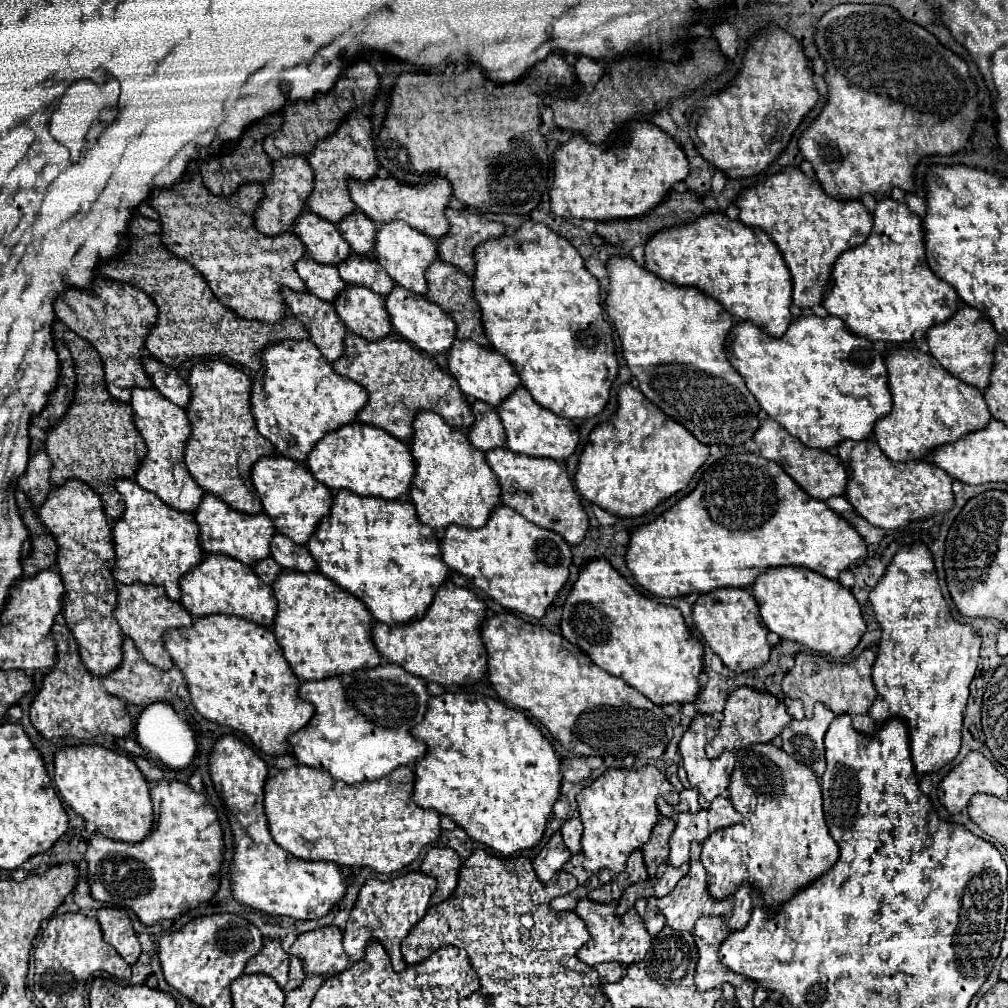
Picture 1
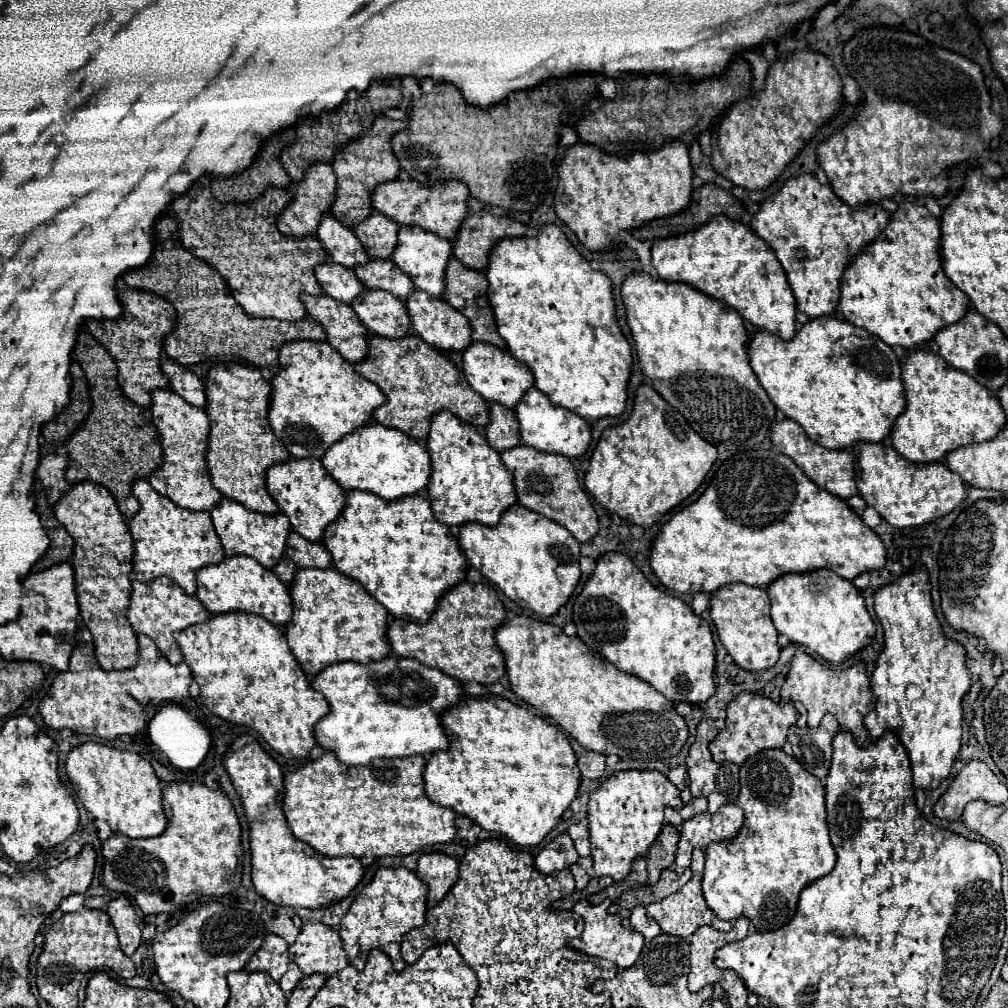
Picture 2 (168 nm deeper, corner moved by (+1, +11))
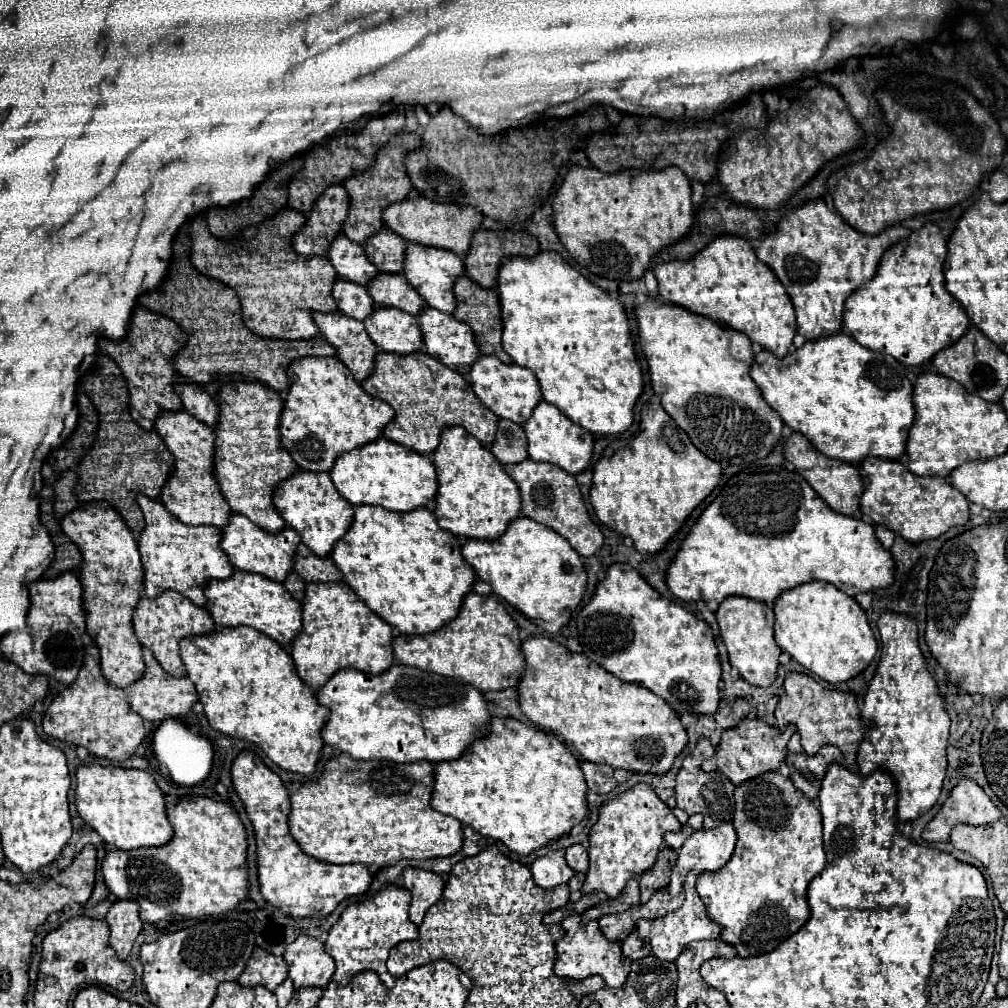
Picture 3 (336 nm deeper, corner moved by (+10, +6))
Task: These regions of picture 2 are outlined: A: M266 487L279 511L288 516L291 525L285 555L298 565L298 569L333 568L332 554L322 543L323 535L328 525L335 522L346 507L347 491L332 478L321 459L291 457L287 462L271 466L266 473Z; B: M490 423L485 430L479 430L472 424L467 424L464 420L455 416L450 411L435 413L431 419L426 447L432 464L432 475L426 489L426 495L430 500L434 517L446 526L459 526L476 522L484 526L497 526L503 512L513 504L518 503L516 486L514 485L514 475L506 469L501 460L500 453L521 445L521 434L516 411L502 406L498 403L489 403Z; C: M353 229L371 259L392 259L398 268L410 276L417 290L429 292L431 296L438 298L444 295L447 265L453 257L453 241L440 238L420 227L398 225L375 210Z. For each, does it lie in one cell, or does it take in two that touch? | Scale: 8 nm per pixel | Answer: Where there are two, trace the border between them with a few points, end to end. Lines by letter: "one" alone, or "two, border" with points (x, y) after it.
A: two, border (291, 531), (297, 531), (310, 541), (321, 542)
B: two, border (484, 430), (484, 437), (487, 443), (499, 453)
C: two, border (401, 226), (397, 231), (397, 243), (391, 253), (391, 258)

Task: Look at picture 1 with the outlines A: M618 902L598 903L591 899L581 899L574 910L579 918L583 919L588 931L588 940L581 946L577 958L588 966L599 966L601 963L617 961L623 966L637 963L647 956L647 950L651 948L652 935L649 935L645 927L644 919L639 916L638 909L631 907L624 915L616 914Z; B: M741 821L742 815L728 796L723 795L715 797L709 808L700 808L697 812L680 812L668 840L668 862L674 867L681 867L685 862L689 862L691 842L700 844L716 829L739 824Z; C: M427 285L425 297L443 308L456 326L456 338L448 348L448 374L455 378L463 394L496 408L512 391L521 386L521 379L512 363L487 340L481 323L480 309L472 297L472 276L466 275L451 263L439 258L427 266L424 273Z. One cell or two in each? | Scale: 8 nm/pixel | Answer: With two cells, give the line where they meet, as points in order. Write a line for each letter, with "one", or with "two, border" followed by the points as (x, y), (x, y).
A: one
B: one
C: two, border (456, 338), (470, 338), (485, 347), (491, 348)

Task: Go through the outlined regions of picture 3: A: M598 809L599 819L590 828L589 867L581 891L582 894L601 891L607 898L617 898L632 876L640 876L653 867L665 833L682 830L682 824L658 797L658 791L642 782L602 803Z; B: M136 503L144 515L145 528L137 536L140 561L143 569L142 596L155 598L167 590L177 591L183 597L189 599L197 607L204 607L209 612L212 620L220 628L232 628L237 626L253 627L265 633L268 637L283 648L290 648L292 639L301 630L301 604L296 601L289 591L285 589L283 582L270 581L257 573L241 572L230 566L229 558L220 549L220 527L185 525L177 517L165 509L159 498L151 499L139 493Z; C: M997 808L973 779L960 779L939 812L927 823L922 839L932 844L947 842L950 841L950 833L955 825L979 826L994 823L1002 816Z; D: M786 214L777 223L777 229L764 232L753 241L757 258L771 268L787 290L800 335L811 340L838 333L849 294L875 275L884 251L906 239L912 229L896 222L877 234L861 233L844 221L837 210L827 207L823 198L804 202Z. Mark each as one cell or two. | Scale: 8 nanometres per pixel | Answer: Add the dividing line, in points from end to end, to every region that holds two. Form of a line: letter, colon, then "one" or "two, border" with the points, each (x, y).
A: one
B: two, border (236, 570), (227, 578), (210, 578), (203, 585), (202, 593), (206, 599), (204, 606)
C: one
D: one

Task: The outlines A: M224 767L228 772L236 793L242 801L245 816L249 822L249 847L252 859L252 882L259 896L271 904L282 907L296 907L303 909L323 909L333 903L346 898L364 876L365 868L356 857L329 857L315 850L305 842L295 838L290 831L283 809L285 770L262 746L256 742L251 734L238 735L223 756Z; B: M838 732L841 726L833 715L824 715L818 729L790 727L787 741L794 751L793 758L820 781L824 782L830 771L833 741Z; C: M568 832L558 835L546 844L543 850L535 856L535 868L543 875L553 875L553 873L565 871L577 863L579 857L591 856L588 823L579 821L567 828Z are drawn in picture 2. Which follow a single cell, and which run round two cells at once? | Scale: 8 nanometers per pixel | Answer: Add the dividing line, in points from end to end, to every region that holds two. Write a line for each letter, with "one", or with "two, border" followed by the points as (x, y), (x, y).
A: one
B: one
C: two, border (566, 833), (572, 840), (579, 856)

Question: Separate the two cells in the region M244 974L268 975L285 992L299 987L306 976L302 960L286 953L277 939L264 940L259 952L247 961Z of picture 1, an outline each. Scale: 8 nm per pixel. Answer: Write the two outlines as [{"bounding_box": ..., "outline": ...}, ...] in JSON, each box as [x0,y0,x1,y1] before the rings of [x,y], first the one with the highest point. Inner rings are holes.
[{"bounding_box":[244,939,289,987],"outline":[[[277,939],[264,940],[263,947],[246,963],[244,974],[265,974],[275,979],[279,987],[288,983],[289,954]]]},{"bounding_box":[283,954,306,992],"outline":[[[290,954],[288,960],[289,960],[288,983],[286,983],[285,987],[283,987],[283,991],[285,992],[292,991],[292,989],[299,987],[300,983],[303,983],[306,976],[306,974],[304,974],[303,972],[302,960]]]}]

